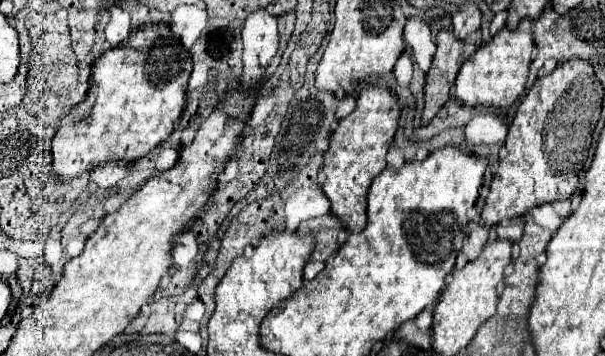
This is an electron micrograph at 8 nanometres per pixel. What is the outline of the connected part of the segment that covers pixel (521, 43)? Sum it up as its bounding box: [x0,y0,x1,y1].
[454,19,532,107]

